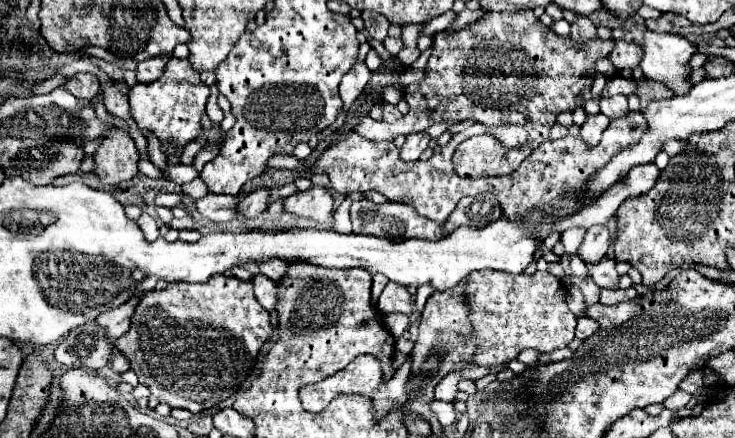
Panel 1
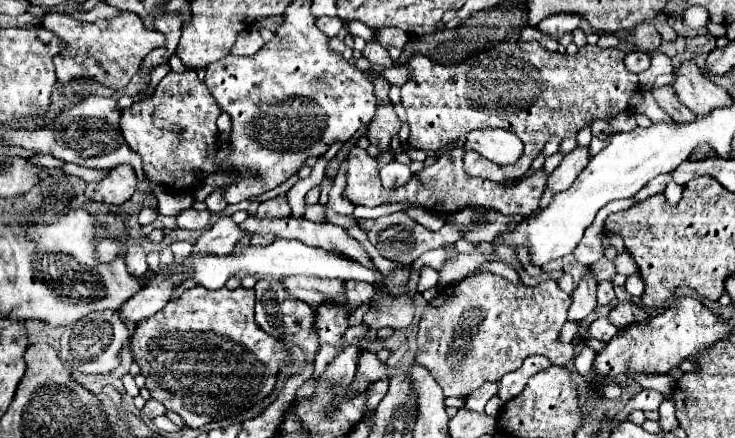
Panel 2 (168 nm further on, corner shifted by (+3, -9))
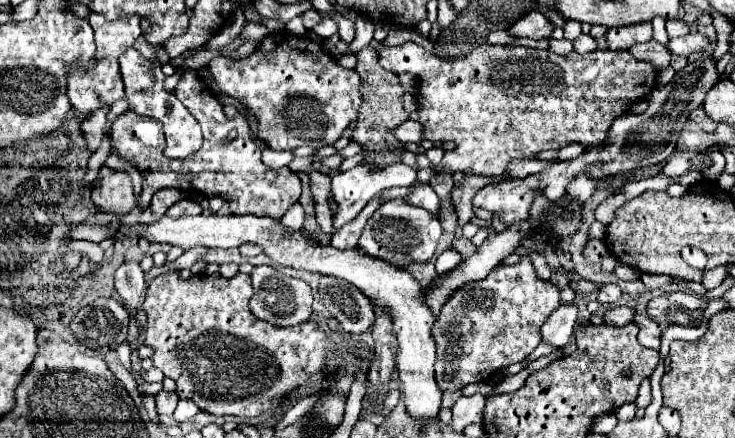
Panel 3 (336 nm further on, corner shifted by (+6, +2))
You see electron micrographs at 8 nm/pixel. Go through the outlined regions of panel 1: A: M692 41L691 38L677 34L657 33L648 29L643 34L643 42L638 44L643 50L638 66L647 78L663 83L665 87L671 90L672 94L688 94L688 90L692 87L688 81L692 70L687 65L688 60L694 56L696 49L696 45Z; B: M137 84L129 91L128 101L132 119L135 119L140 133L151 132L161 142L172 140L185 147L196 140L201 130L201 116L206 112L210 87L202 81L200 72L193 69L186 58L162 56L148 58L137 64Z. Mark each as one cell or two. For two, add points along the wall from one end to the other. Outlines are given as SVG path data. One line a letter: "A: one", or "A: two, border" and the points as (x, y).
A: one
B: two, border (170, 56), (163, 66), (159, 77), (152, 81), (139, 83)

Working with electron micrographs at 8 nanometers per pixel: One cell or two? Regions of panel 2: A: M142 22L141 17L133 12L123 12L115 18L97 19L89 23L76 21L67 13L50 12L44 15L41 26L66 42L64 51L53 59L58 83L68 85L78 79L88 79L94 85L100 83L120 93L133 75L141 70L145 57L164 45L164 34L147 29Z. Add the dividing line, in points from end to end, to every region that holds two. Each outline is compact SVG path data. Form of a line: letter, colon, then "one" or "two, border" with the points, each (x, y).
A: one

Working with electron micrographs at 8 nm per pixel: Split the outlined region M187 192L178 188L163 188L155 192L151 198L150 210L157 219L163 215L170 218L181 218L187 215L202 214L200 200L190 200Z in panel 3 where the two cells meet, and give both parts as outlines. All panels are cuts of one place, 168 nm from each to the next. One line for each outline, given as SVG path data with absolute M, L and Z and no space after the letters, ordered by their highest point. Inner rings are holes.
M163 188L153 194L149 208L157 219L161 219L169 207L187 197L187 192L178 188Z
M191 197L180 200L173 204L173 207L169 207L168 211L165 212L165 216L170 218L181 218L187 215L198 215L202 214L203 208L200 206L200 200L190 200Z

